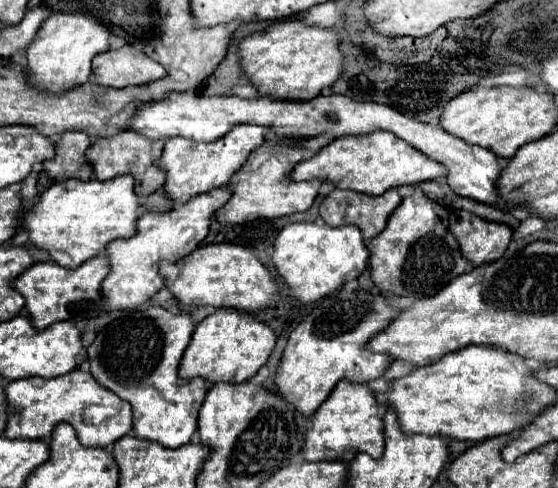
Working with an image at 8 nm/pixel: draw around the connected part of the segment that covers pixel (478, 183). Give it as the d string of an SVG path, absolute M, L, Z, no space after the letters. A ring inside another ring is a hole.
M183 92L183 94L169 94L169 98L161 102L143 104L131 116L133 132L151 140L181 136L195 142L215 142L223 138L233 126L239 126L243 122L273 128L273 132L285 140L287 138L309 140L317 136L331 136L331 138L361 136L377 130L387 130L403 138L409 146L423 152L427 158L443 164L447 168L445 182L455 194L473 198L483 204L503 204L495 188L495 180L501 172L501 166L497 162L499 158L493 152L489 154L489 150L481 146L467 146L463 140L447 134L439 126L423 124L393 110L391 106L381 106L375 102L357 102L353 98L339 94L317 96L309 102L285 102L285 100L271 100L265 96L239 98L239 96L203 96L195 92Z

